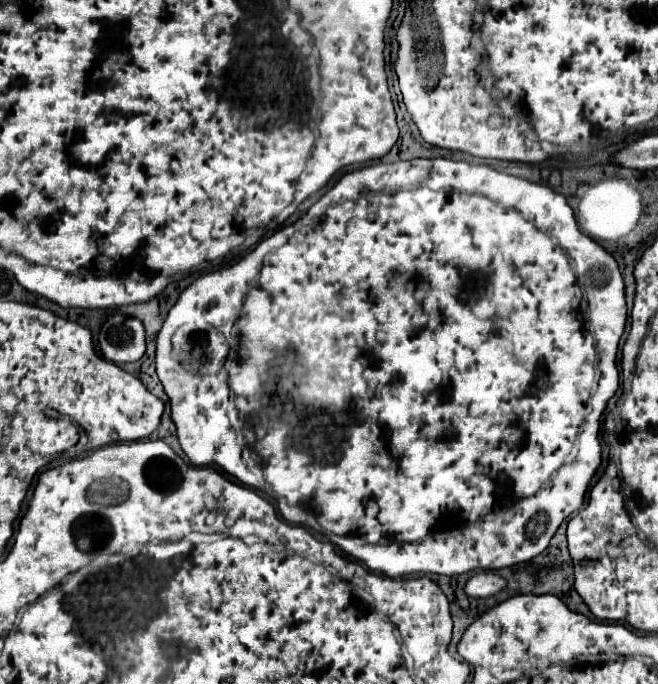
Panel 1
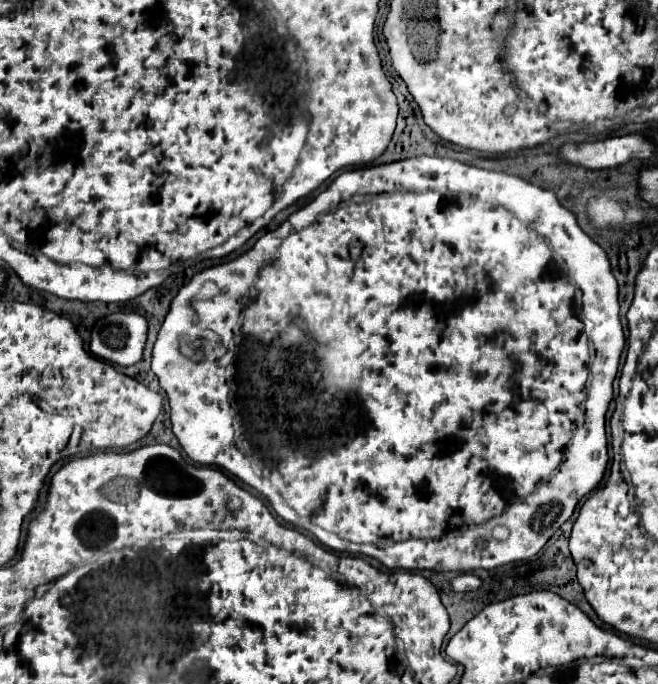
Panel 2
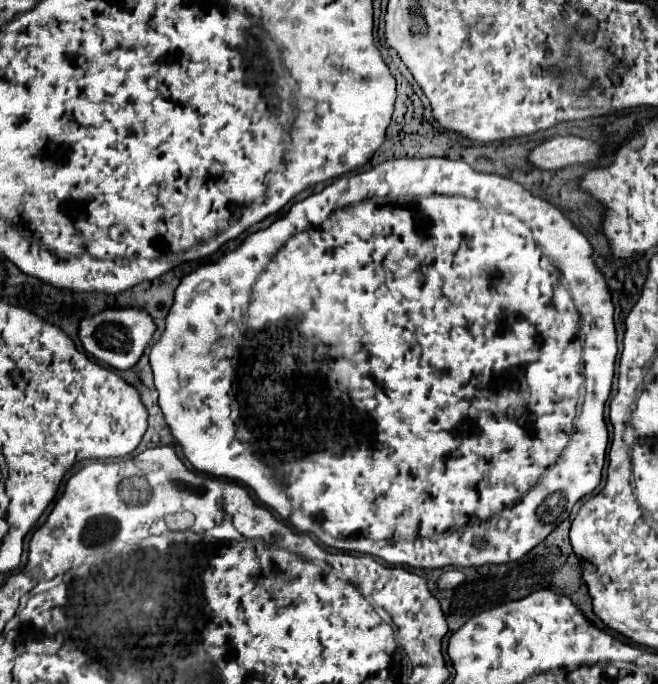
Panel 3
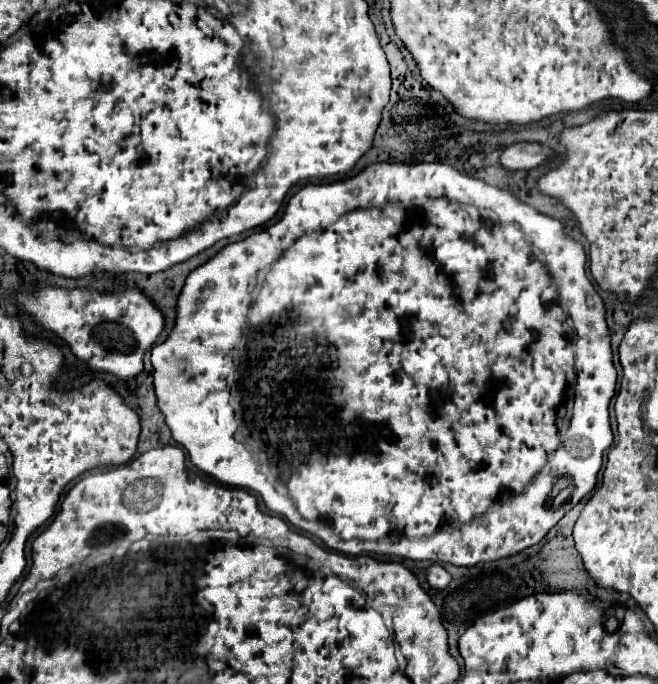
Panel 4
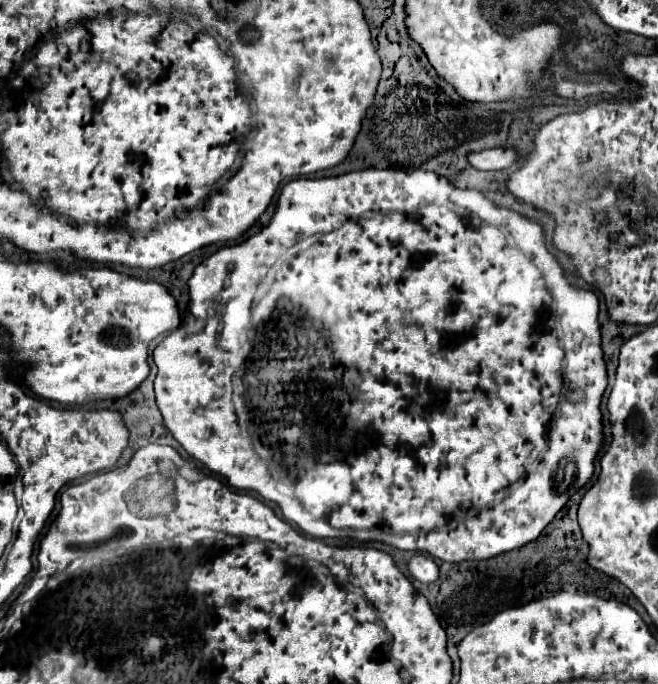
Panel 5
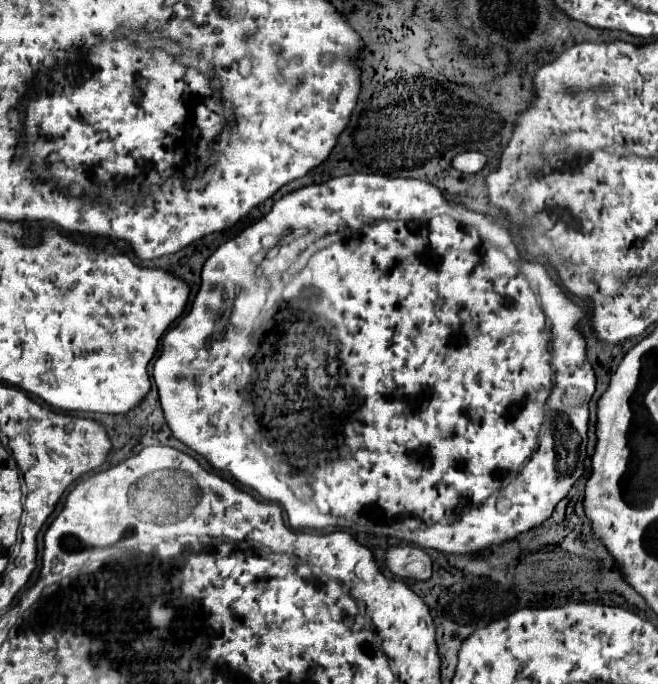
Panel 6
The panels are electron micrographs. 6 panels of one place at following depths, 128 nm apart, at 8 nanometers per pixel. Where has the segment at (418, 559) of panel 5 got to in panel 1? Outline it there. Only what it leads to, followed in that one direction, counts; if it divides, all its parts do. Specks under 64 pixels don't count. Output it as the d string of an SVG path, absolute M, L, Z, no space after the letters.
M480 572L468 578L464 592L472 598L486 598L486 596L498 594L504 586L506 586L506 580L496 576L494 572Z

